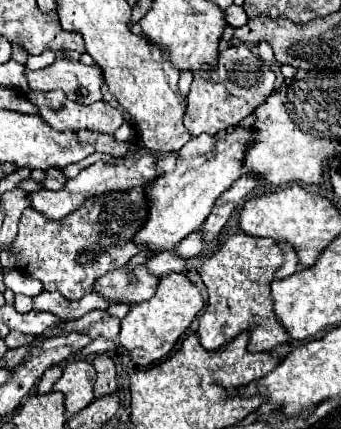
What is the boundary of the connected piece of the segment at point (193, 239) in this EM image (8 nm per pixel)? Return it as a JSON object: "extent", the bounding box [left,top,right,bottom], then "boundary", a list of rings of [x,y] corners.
{"extent":[175,231,205,259],"boundary":[[[195,231],[195,233],[187,235],[187,237],[185,237],[177,247],[175,247],[175,253],[181,255],[183,259],[191,259],[191,257],[199,255],[203,247],[205,247],[205,243],[201,241],[201,235]]]}

